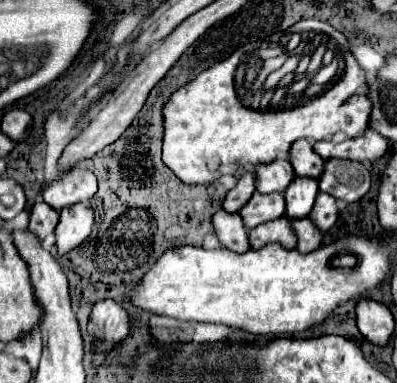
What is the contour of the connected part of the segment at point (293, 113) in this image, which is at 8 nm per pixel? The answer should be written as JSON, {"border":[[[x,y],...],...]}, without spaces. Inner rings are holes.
{"border":[[[315,19],[302,20],[285,33],[302,33],[315,31],[324,33],[330,37],[329,46],[333,46],[337,58],[341,58],[341,72],[339,72],[339,82],[329,86],[321,96],[315,96],[311,100],[304,99],[300,94],[295,98],[295,104],[291,110],[279,110],[279,112],[261,112],[261,110],[251,110],[245,108],[235,92],[235,72],[237,72],[237,54],[233,54],[227,60],[221,60],[217,64],[213,64],[213,68],[207,68],[205,72],[201,72],[201,76],[197,76],[197,80],[193,80],[193,84],[187,84],[183,88],[179,88],[169,102],[165,104],[163,112],[165,112],[165,136],[163,136],[163,158],[165,164],[177,174],[179,180],[183,180],[183,184],[211,184],[215,180],[219,180],[219,176],[223,174],[235,174],[241,166],[257,166],[257,164],[269,164],[281,156],[287,156],[293,142],[301,140],[301,138],[309,138],[313,142],[319,140],[332,140],[335,136],[336,143],[346,138],[357,138],[361,136],[368,127],[369,116],[371,113],[372,103],[365,93],[367,80],[365,80],[365,70],[359,66],[359,62],[355,60],[355,56],[349,50],[349,40],[334,29],[328,23]]]}

